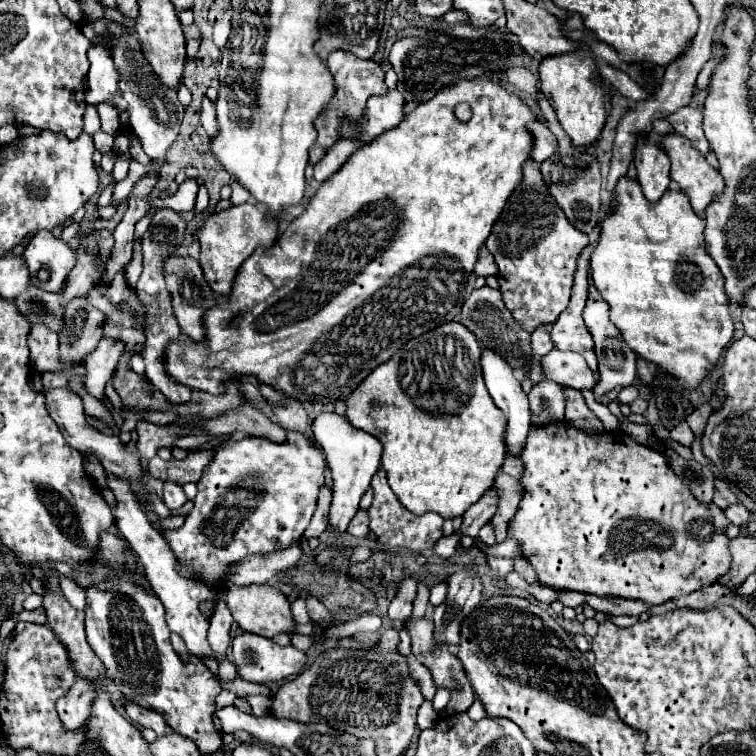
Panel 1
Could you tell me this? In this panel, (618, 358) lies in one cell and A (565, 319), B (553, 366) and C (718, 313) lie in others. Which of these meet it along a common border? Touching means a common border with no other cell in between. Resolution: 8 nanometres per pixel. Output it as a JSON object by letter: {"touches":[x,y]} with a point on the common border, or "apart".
{"A":{"touches":[587,326]},"B":{"touches":[596,380]},"C":{"touches":[613,322]}}

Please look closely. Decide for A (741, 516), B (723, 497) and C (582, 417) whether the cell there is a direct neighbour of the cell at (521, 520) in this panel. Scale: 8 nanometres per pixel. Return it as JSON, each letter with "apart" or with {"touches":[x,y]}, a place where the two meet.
{"A":{"touches":[725,516]},"B":{"touches":[717,505]},"C":{"touches":[582,429]}}

